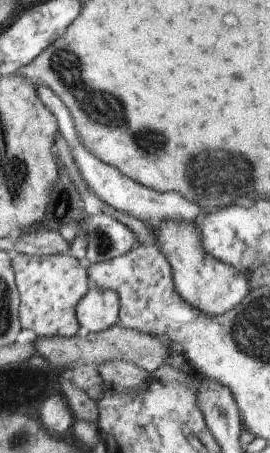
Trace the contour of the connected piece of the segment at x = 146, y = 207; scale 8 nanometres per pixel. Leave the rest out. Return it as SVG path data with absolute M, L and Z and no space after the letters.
M34 85L34 91L37 93L37 98L41 100L42 104L53 115L56 122L56 128L61 134L61 138L65 140L66 144L71 149L71 158L73 158L73 164L75 168L79 170L79 176L81 180L85 182L87 190L94 194L100 202L104 203L109 209L117 210L117 212L123 212L123 214L129 214L144 224L148 224L151 228L157 228L161 222L193 222L199 214L201 214L201 207L198 204L193 204L190 200L185 200L181 194L176 192L157 192L151 188L147 188L134 180L131 180L128 176L122 175L121 172L115 170L112 166L101 162L98 158L95 158L80 142L77 131L71 122L71 116L69 116L69 110L65 108L65 104L53 94L50 87Z

